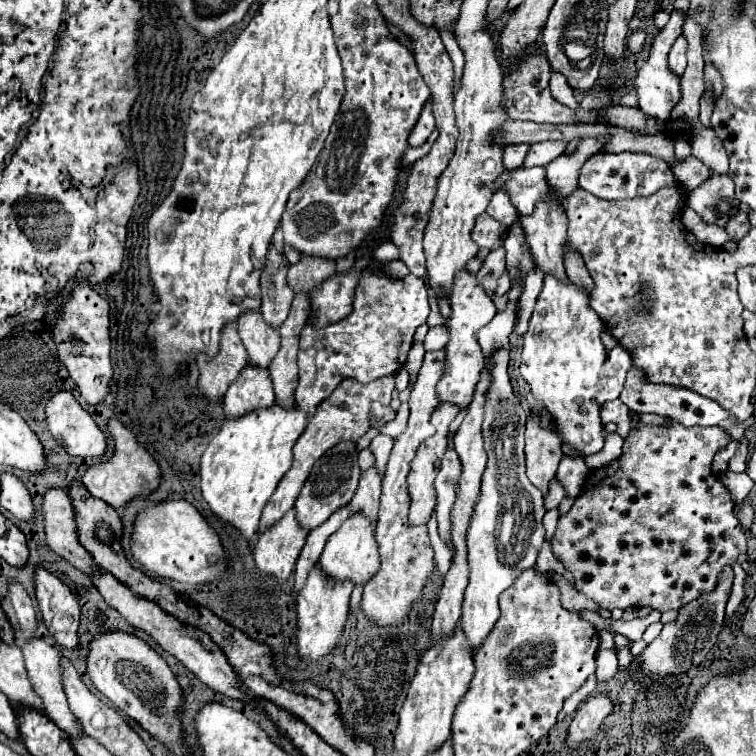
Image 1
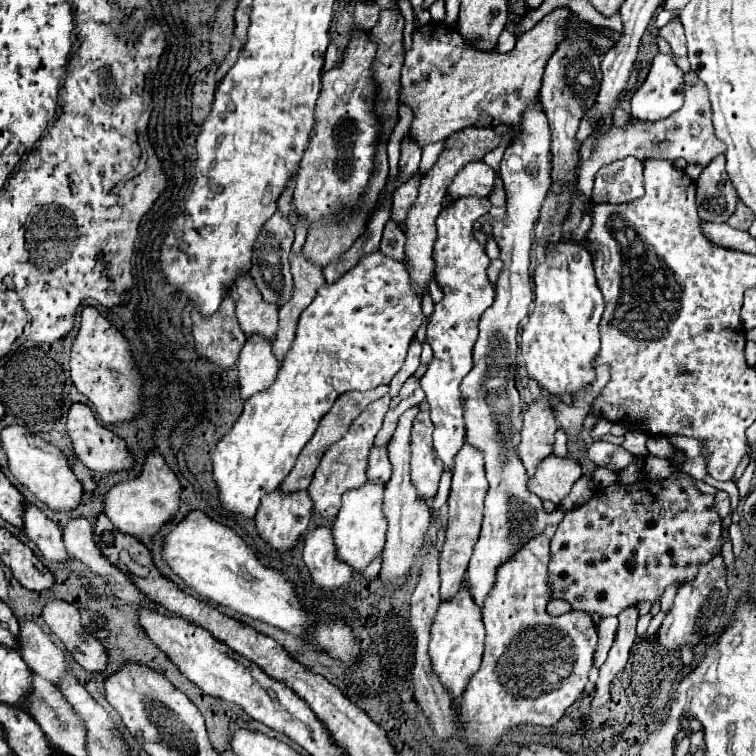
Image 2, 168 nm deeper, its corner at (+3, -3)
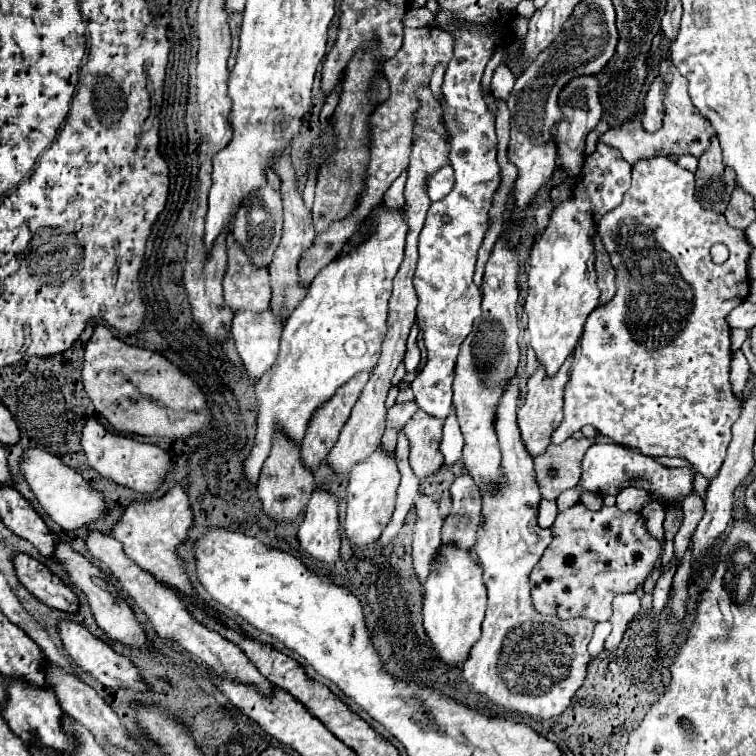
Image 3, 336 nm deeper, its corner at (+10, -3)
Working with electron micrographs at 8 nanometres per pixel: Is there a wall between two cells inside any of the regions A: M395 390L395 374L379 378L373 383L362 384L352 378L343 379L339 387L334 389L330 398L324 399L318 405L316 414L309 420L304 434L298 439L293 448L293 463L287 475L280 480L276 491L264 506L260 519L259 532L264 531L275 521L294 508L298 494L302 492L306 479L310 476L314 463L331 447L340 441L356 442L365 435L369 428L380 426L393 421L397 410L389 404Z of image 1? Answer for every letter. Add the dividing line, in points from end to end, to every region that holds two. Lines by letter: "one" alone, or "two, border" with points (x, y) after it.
A: two, border (388, 404), (374, 401), (369, 406), (368, 424), (371, 427)

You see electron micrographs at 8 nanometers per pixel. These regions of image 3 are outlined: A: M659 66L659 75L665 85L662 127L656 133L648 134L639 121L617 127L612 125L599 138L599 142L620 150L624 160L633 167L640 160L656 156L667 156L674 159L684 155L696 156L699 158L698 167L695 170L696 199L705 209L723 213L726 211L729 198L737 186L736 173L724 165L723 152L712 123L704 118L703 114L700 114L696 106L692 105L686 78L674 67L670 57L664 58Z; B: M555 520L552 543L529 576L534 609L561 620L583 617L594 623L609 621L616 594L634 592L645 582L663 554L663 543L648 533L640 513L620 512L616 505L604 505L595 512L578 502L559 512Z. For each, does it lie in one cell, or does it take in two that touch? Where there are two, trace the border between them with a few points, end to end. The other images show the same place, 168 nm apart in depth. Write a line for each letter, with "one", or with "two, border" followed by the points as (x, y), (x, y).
A: two, border (715, 133), (710, 137), (709, 145), (699, 157)
B: one

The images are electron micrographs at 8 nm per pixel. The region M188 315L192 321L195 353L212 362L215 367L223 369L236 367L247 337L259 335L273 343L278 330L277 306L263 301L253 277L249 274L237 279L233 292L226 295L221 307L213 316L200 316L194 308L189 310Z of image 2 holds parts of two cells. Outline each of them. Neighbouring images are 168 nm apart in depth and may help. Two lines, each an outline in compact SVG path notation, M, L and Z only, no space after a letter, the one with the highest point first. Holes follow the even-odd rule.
M240 276L233 289L235 312L245 337L259 335L273 343L278 330L278 309L264 302L253 277Z
M233 292L226 295L221 307L213 316L200 316L194 308L189 310L188 315L192 321L192 338L194 338L195 353L207 359L208 362L212 362L215 367L221 367L223 369L236 367L247 337L241 331L240 324L237 321Z

